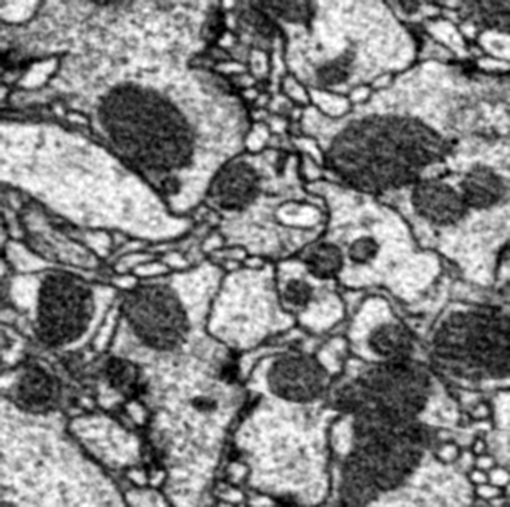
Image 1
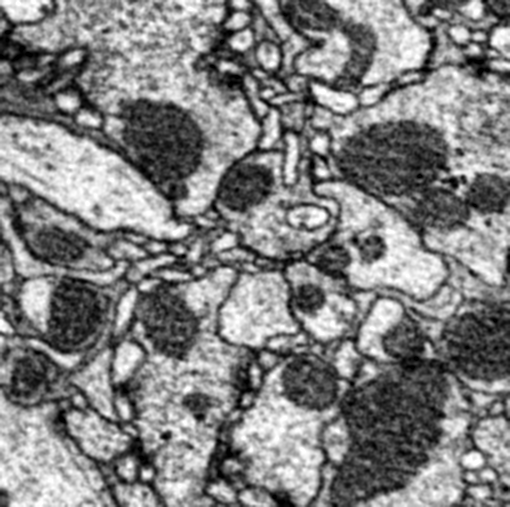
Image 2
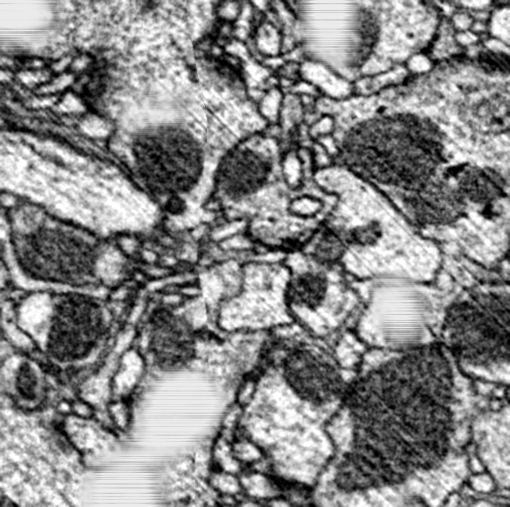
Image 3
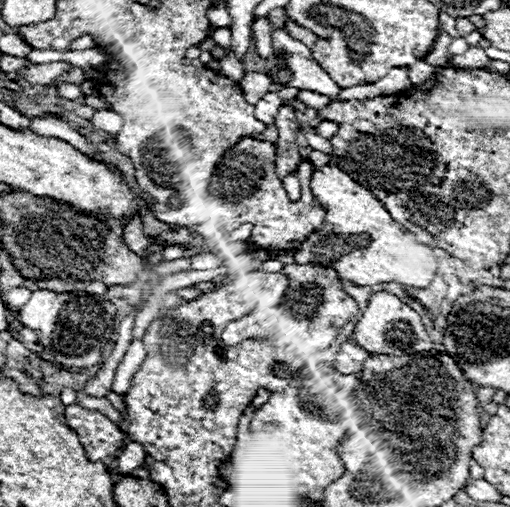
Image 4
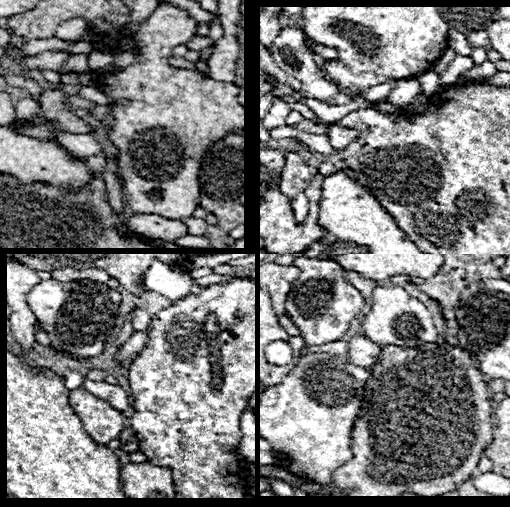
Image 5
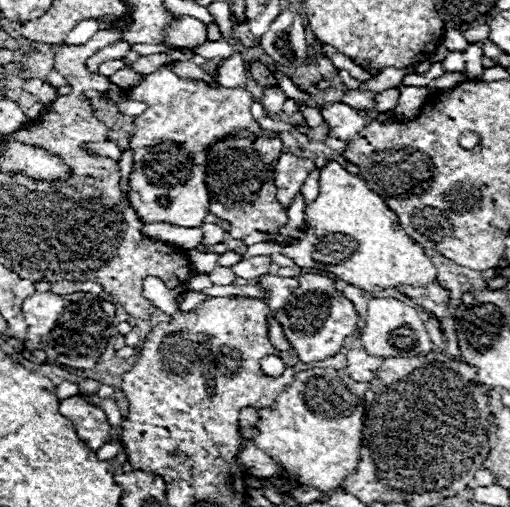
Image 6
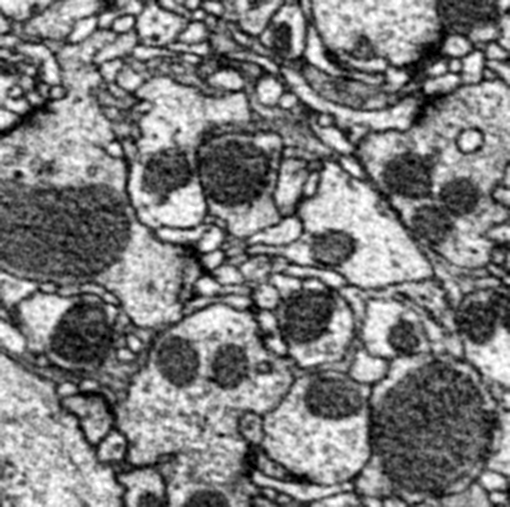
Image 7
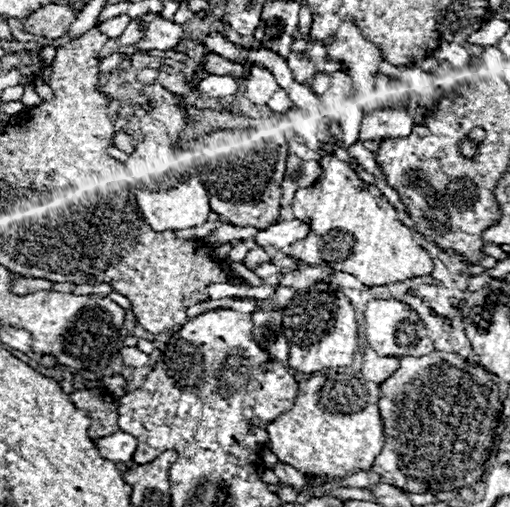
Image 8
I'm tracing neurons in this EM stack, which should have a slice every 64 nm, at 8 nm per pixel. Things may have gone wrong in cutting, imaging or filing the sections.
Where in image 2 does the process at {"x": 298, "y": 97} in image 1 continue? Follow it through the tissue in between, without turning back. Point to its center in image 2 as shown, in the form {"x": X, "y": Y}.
{"x": 295, "y": 82}

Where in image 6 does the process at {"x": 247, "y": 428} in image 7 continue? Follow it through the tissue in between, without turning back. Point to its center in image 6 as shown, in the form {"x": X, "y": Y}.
{"x": 248, "y": 419}

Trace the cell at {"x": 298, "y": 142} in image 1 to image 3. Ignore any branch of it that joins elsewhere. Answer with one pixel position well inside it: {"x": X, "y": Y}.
{"x": 326, "y": 126}

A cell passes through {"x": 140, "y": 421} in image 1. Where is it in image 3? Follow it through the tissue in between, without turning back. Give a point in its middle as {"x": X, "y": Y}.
{"x": 119, "y": 413}

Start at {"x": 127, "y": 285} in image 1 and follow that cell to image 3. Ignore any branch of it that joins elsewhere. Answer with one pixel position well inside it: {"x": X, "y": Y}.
{"x": 171, "y": 300}

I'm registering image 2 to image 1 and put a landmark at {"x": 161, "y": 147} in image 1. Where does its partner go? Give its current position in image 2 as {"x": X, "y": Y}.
{"x": 172, "y": 149}

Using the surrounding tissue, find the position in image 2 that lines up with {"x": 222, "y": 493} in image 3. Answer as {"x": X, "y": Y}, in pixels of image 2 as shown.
{"x": 222, "y": 504}

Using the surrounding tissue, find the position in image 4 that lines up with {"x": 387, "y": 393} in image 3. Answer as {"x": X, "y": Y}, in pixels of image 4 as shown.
{"x": 384, "y": 399}

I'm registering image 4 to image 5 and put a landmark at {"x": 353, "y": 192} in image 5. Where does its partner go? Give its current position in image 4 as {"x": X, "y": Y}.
{"x": 345, "y": 180}

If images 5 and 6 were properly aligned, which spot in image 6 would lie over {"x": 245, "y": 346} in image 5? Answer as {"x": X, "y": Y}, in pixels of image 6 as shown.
{"x": 238, "y": 356}

